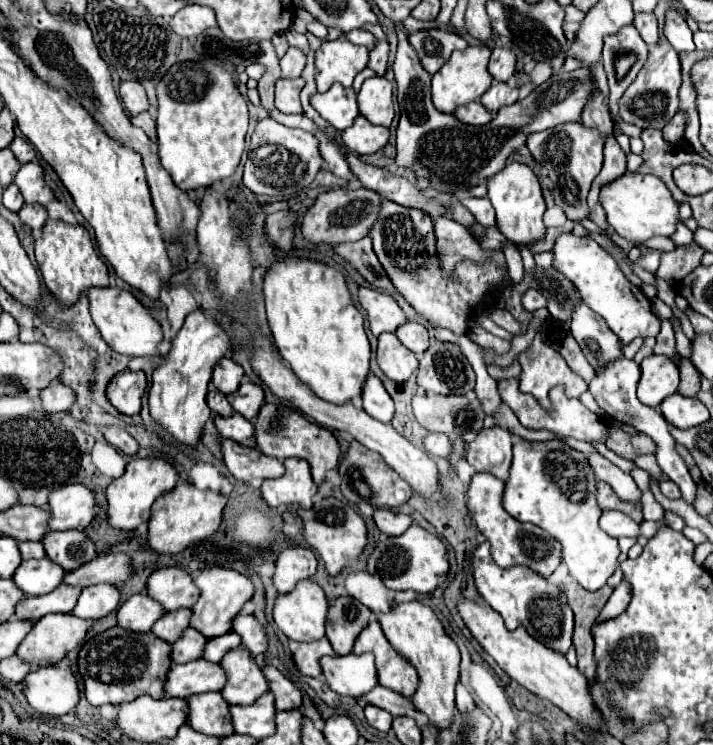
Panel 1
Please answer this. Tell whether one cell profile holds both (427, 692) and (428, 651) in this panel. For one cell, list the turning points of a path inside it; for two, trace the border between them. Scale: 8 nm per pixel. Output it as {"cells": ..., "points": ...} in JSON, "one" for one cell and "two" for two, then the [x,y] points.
{"cells":"one","points":[[437,672]]}

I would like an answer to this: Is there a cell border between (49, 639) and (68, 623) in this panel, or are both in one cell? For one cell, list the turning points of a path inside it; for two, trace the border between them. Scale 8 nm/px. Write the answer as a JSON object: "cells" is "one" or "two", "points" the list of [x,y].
{"cells":"one","points":[[58,630]]}

